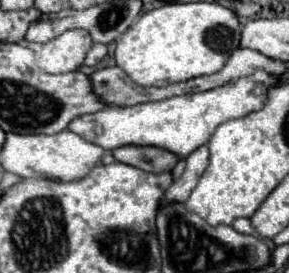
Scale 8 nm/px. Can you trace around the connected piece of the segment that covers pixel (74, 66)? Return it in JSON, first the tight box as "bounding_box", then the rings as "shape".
{"bounding_box":[36,29,92,73],"shape":[[[70,29],[60,37],[44,43],[36,63],[46,73],[78,71],[90,47],[92,47],[90,33],[86,33],[84,29]]]}

